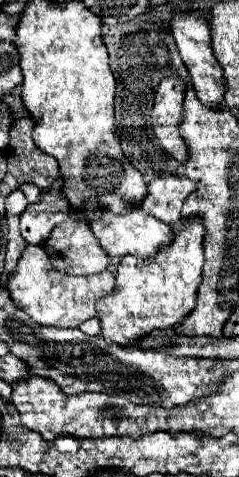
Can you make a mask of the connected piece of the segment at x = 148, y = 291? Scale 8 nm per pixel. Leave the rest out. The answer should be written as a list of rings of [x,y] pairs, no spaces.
[[[199,219],[179,221],[173,227],[177,231],[173,243],[163,247],[151,259],[139,259],[125,255],[117,269],[117,283],[111,295],[97,303],[97,317],[101,321],[101,337],[107,343],[121,347],[137,345],[139,339],[153,329],[173,329],[185,321],[185,315],[197,305],[197,287],[201,285],[203,251],[201,243],[205,227]]]

